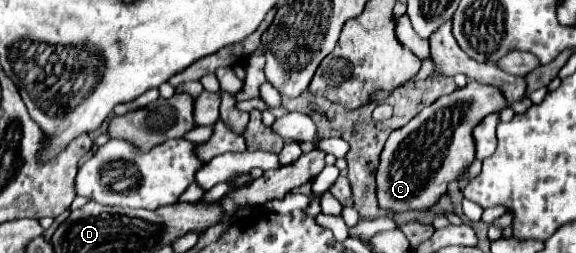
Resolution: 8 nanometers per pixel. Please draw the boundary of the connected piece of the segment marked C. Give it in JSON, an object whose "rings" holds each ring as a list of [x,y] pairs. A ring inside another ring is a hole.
{"rings":[[[469,82],[455,92],[441,96],[427,106],[409,124],[393,130],[381,152],[377,168],[375,196],[381,208],[391,212],[429,210],[447,192],[451,180],[457,180],[475,160],[471,130],[491,112],[499,112],[505,98],[493,86]]]}

